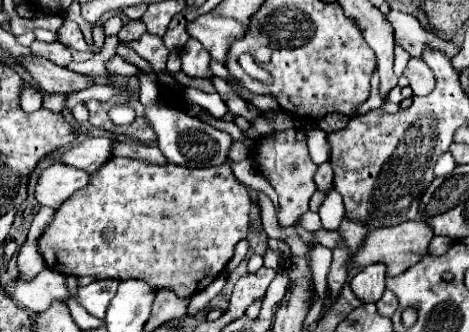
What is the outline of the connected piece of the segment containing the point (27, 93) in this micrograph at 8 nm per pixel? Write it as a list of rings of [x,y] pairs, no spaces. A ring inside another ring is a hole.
[[[27,88],[20,97],[20,105],[26,112],[33,112],[39,109],[42,106],[42,96],[39,90]]]

